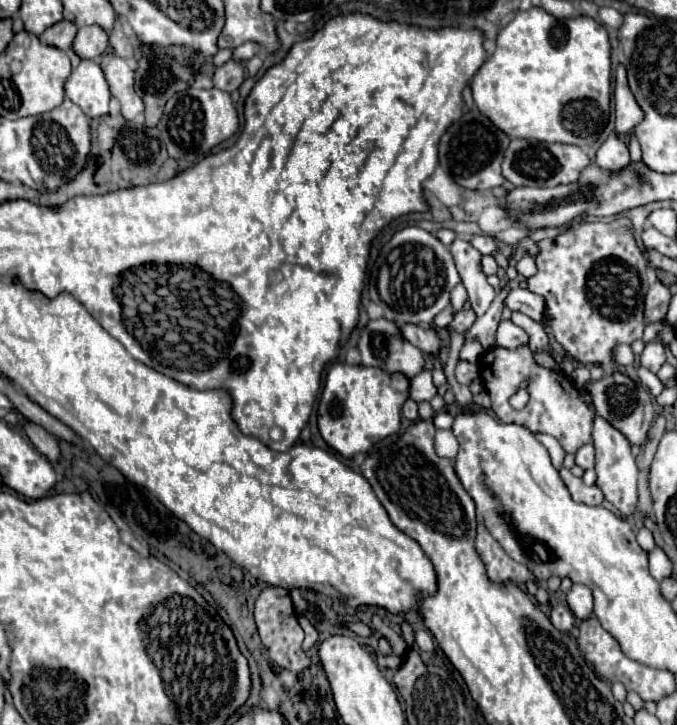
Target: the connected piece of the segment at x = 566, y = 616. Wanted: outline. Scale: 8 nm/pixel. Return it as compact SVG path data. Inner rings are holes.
M556 605L556 607L552 609L550 621L552 621L552 625L554 625L558 631L562 631L562 633L572 631L572 627L576 625L576 617L574 617L572 611L570 611L568 607L564 607L564 605Z

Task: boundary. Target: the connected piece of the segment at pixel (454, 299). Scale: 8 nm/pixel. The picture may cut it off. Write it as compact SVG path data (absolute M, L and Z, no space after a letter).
M462 283L456 285L450 293L451 305L456 311L462 310L467 298L467 291Z

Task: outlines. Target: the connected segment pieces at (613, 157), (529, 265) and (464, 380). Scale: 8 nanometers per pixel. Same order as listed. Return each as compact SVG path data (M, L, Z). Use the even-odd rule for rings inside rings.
M610 135L598 149L596 163L604 169L624 169L624 165L630 163L630 153L624 139L618 135Z
M526 255L526 257L522 257L522 259L518 261L516 269L518 269L518 273L520 273L520 275L530 278L534 273L536 273L536 263L534 263L534 259L532 259L532 257L528 257L528 255Z
M460 361L456 367L456 379L460 385L470 385L474 379L478 379L478 367L468 361Z

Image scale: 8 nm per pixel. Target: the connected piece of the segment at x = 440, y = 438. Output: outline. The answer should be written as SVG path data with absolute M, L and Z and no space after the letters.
M436 431L434 435L434 449L440 457L454 459L458 453L458 441L452 431Z

